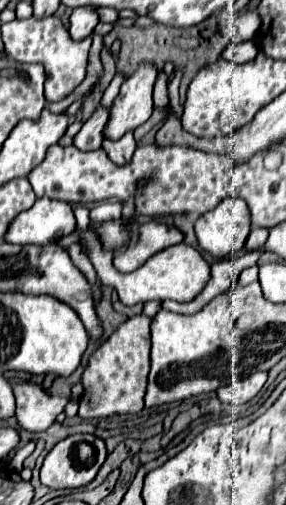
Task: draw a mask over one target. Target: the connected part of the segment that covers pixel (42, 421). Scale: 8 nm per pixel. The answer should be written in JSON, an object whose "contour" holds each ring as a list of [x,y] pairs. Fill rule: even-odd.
{"contour":[[[34,383],[16,385],[16,419],[26,431],[46,431],[66,403],[68,399],[52,397]]]}

